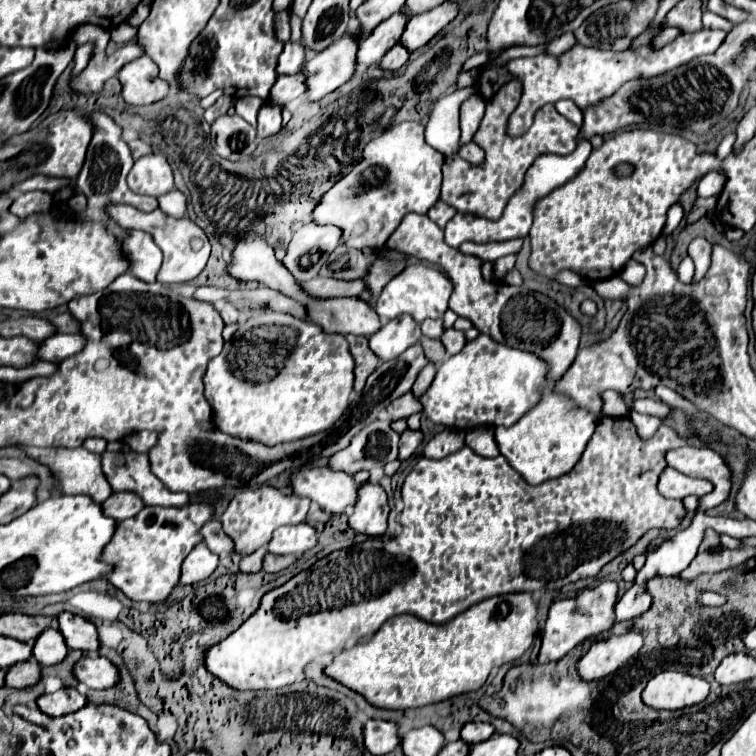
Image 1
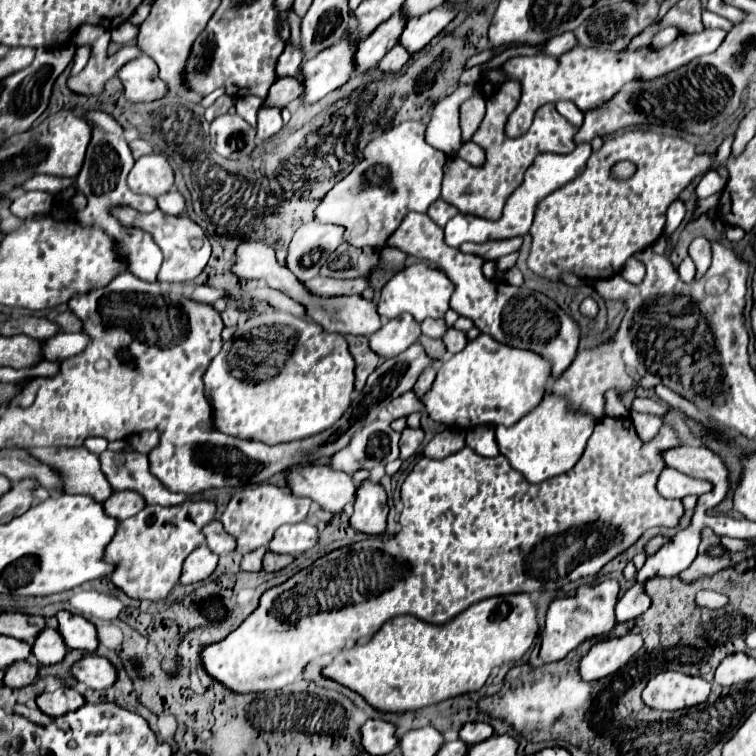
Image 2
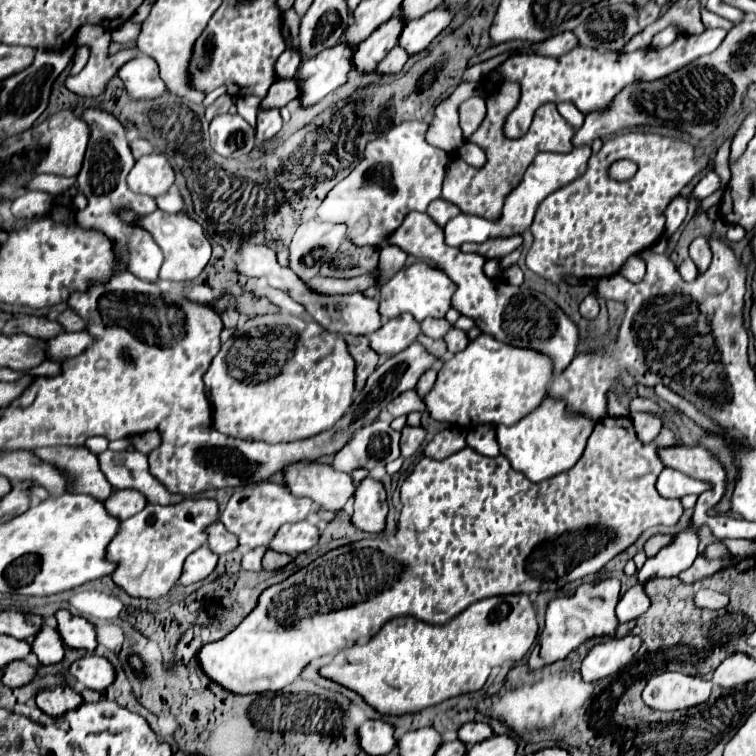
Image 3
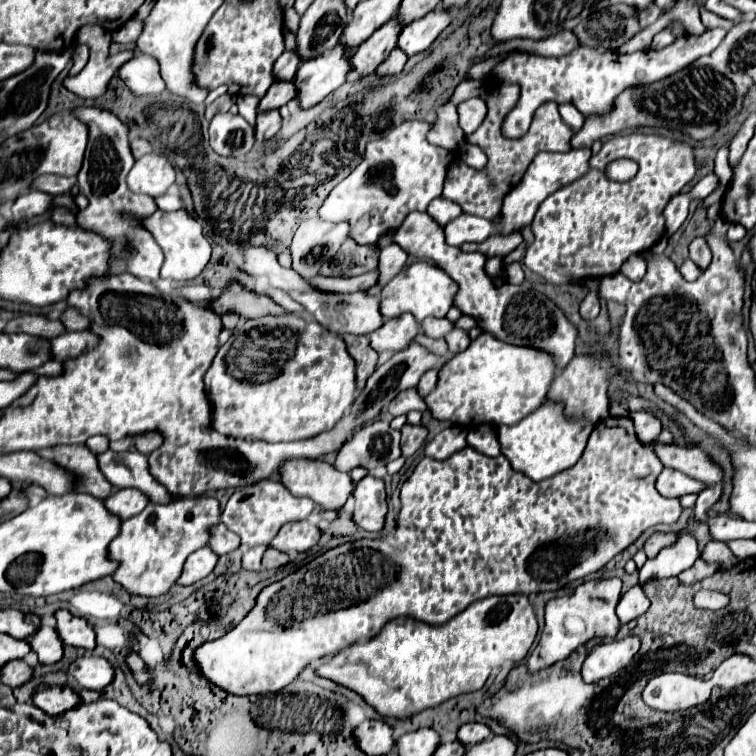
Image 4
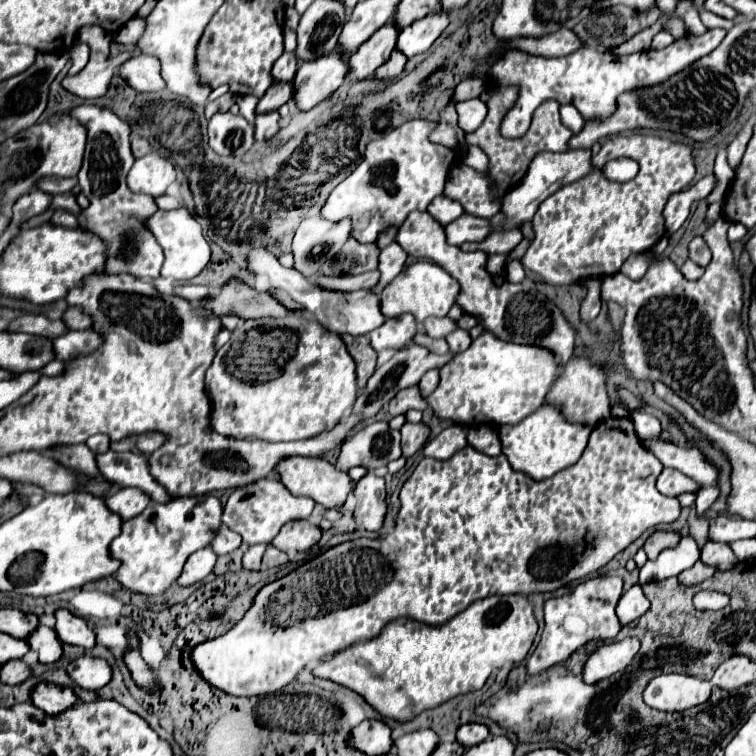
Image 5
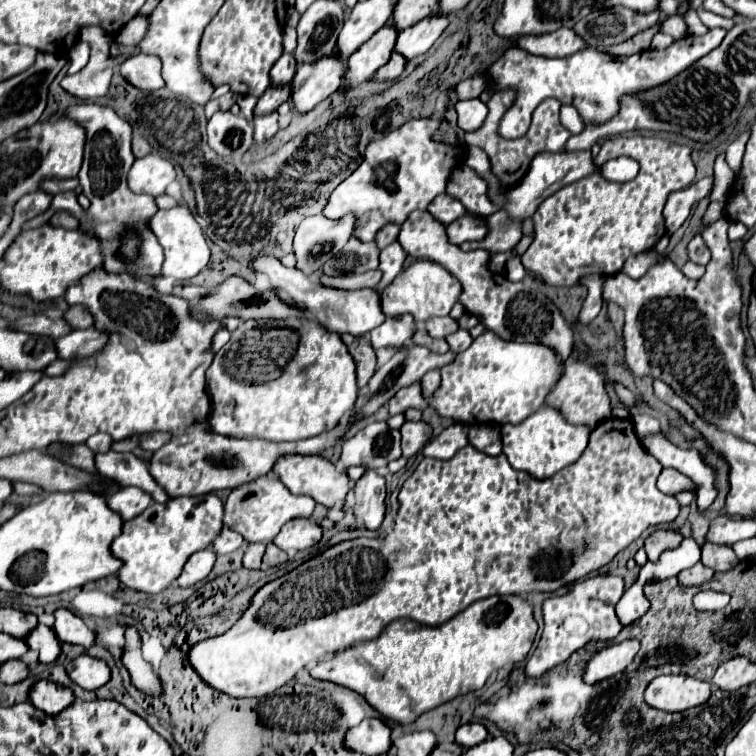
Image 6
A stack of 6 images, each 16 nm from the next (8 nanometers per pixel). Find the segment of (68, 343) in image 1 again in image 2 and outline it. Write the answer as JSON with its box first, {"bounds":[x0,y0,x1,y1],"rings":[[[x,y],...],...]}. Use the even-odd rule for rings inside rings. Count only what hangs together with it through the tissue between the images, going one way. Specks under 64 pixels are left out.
{"bounds":[42,332,88,362],"rings":[[[78,332],[78,334],[56,334],[44,342],[42,358],[50,360],[50,362],[62,362],[70,356],[80,354],[86,344],[88,344],[88,336],[84,336],[82,332]]]}

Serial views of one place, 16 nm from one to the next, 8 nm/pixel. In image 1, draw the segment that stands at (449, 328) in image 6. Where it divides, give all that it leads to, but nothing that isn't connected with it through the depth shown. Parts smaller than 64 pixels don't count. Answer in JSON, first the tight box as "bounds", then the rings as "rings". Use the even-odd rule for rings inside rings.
{"bounds":[422,320,442,338],"rings":[[[424,320],[422,322],[422,334],[428,338],[440,338],[442,336],[442,320]]]}

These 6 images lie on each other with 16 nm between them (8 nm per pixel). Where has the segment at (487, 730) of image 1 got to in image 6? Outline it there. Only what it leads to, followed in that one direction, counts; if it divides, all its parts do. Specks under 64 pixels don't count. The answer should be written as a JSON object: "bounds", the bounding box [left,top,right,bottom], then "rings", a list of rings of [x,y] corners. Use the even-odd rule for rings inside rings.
{"bounds":[456,722,488,748],"rings":[[[472,722],[472,724],[464,724],[458,728],[456,732],[456,742],[464,748],[472,748],[480,742],[484,742],[488,738],[488,730],[484,724],[478,724],[478,722]]]}

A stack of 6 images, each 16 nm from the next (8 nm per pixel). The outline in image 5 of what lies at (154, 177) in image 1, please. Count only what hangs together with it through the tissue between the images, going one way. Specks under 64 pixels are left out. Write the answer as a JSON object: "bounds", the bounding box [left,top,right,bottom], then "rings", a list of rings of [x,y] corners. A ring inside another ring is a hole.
{"bounds":[128,154,176,196],"rings":[[[146,154],[138,158],[128,172],[128,188],[138,194],[162,196],[166,188],[174,182],[176,172],[174,166],[158,154]]]}

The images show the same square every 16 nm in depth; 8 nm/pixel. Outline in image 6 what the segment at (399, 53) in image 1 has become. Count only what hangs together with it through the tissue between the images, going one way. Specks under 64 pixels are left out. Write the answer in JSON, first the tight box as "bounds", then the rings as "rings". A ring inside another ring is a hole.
{"bounds":[374,52,406,82],"rings":[[[392,52],[390,60],[376,70],[374,80],[376,82],[386,82],[386,80],[398,78],[402,74],[402,70],[404,70],[404,64],[406,64],[406,58],[402,54],[398,54],[398,52]]]}

